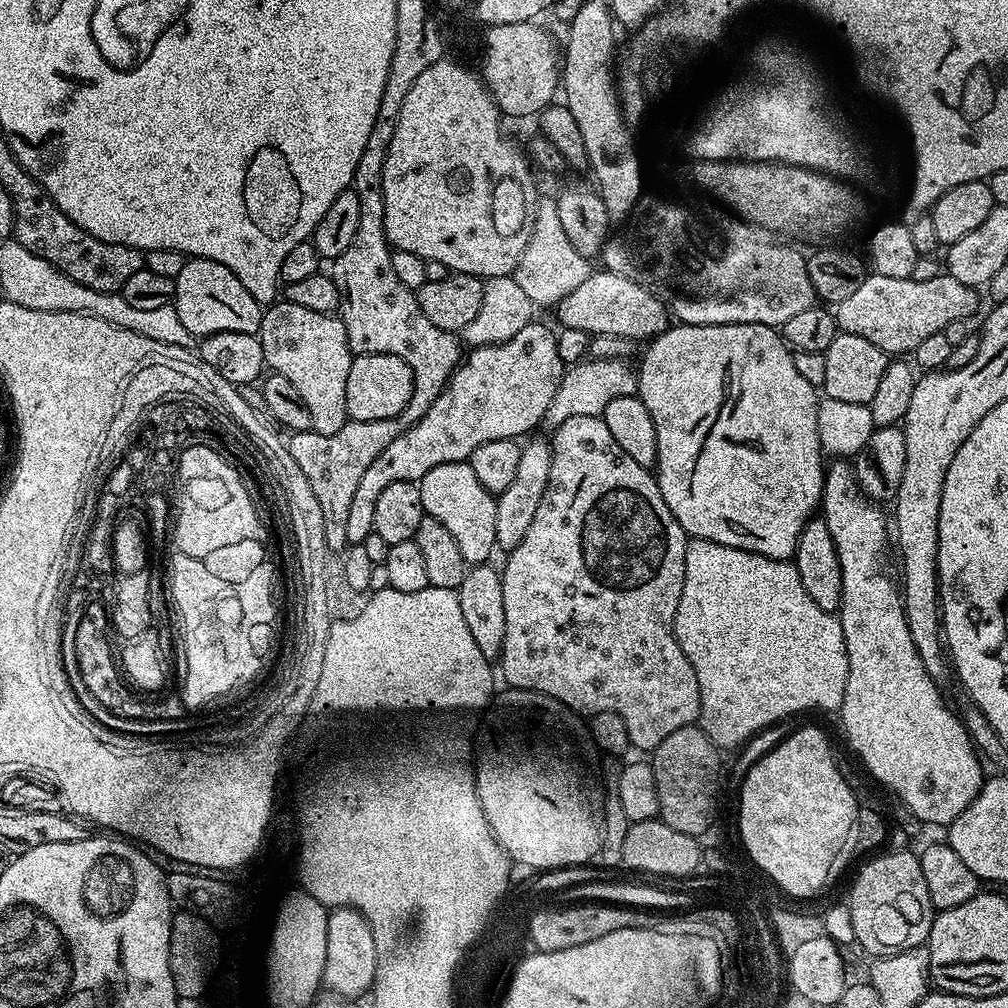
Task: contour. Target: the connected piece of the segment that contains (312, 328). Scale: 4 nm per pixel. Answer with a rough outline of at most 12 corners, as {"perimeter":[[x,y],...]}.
{"perimeter":[[265,307],[265,365],[294,382],[311,431],[349,421],[354,357],[339,315]]}

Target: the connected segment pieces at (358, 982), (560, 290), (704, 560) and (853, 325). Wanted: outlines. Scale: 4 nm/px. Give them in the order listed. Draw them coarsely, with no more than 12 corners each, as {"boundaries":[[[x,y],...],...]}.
{"boundaries":[[[353,908],[329,911],[323,987],[371,993],[378,946]],[[555,199],[535,201],[515,280],[533,306],[562,302],[593,272]],[[689,539],[672,629],[717,749],[837,711],[795,563]],[[868,274],[840,332],[912,354],[975,317],[977,289]]]}

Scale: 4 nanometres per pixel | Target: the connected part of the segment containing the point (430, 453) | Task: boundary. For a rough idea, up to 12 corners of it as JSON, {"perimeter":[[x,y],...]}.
{"perimeter":[[531,322],[473,347],[430,410],[358,481],[348,544],[378,494],[545,423],[566,366]]}

